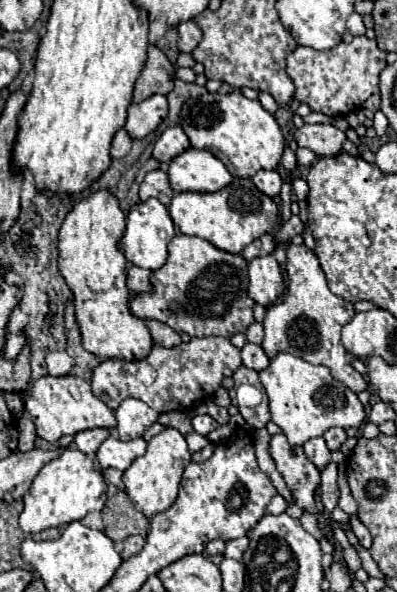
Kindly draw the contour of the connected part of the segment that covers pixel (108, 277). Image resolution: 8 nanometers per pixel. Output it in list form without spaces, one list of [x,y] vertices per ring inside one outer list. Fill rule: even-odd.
[[[99,189],[97,193],[81,199],[67,213],[59,231],[59,271],[75,295],[75,317],[81,327],[83,347],[101,359],[139,361],[141,357],[149,355],[153,339],[145,323],[133,317],[129,311],[129,289],[125,285],[127,259],[119,249],[121,233],[125,233],[125,213],[121,211],[117,197],[109,189]]]

